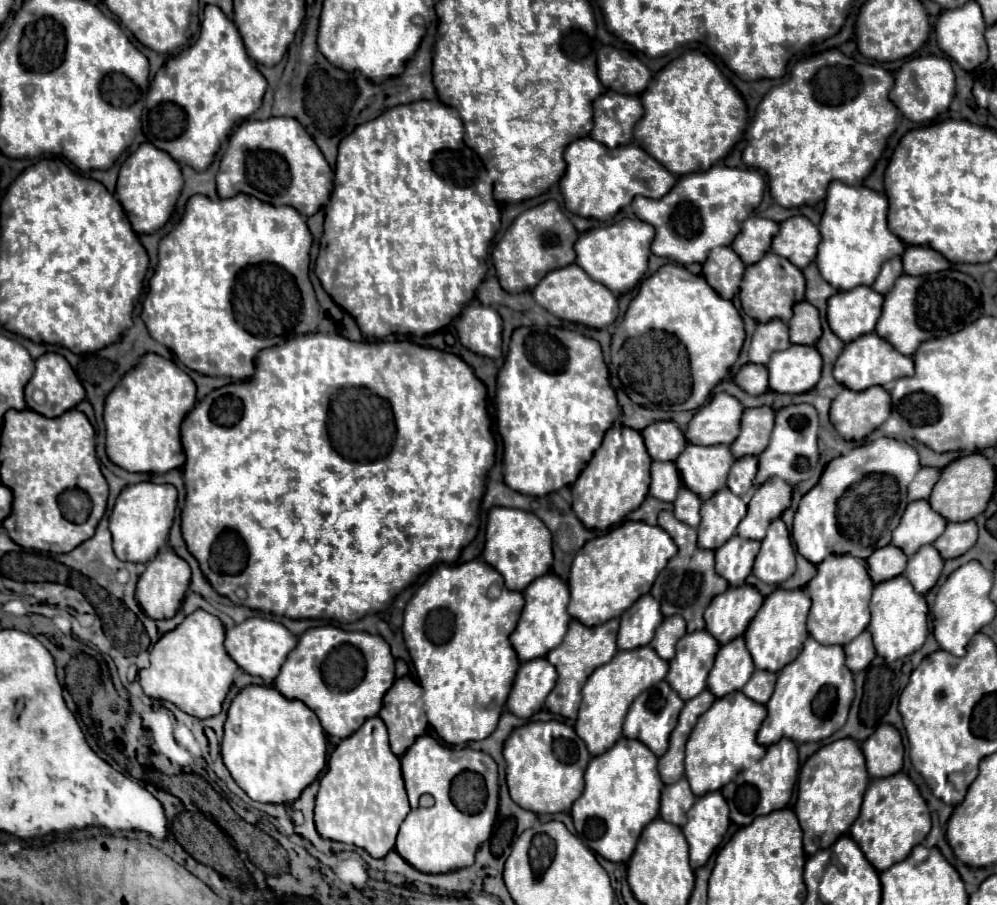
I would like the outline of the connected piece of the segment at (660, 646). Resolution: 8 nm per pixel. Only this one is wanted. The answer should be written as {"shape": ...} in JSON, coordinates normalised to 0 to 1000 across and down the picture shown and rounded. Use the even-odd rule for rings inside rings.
{"shape":[[[671,681],[657,698],[657,707],[653,707],[653,716],[665,727],[673,729],[677,725],[679,707],[689,698],[689,690],[685,681]]]}

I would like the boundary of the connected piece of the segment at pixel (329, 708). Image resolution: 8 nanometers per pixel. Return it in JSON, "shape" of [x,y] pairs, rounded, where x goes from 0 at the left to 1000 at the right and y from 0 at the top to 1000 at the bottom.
{"shape":[[[318,692],[310,694],[300,703],[298,716],[288,725],[280,747],[276,749],[276,760],[292,773],[302,773],[306,780],[310,780],[326,809],[336,815],[348,815],[352,813],[368,793],[374,793],[382,785],[384,767],[392,760],[396,751],[396,729],[392,725],[390,712],[376,701],[370,698],[348,698],[338,692]]]}

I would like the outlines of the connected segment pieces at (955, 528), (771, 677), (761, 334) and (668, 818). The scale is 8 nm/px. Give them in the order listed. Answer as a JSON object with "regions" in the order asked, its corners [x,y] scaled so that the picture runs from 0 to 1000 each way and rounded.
{"regions":[[[[976,575],[970,577],[950,577],[950,583],[942,597],[938,597],[938,606],[946,614],[946,619],[960,617],[968,612],[980,599],[980,579]]],[[[757,740],[753,751],[745,758],[745,767],[761,778],[769,778],[769,773],[773,771],[775,767],[775,760],[777,760],[777,751],[779,751],[779,745],[775,743],[769,743],[769,740]]],[[[771,354],[765,358],[759,358],[759,365],[753,376],[751,385],[751,398],[757,402],[769,402],[771,393],[779,387],[791,385],[791,362],[785,354]]],[[[683,860],[677,866],[671,866],[663,873],[663,895],[661,902],[667,908],[685,913],[689,908],[689,895],[693,893],[693,888],[697,886],[697,877],[691,871],[691,864],[687,860]]]]}

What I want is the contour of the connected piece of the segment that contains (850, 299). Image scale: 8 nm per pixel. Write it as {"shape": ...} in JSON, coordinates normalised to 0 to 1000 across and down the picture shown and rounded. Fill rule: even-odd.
{"shape":[[[874,316],[840,323],[831,331],[829,354],[834,365],[850,380],[864,369],[876,367],[886,340],[886,327]]]}

